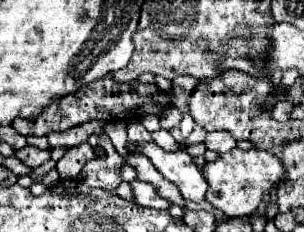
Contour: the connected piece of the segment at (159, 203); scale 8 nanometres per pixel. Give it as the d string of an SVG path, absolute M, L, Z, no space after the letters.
M132 181L132 195L134 195L134 203L142 205L142 207L152 207L152 209L168 209L170 203L166 203L166 199L162 199L154 187L150 187L150 183L144 181Z

